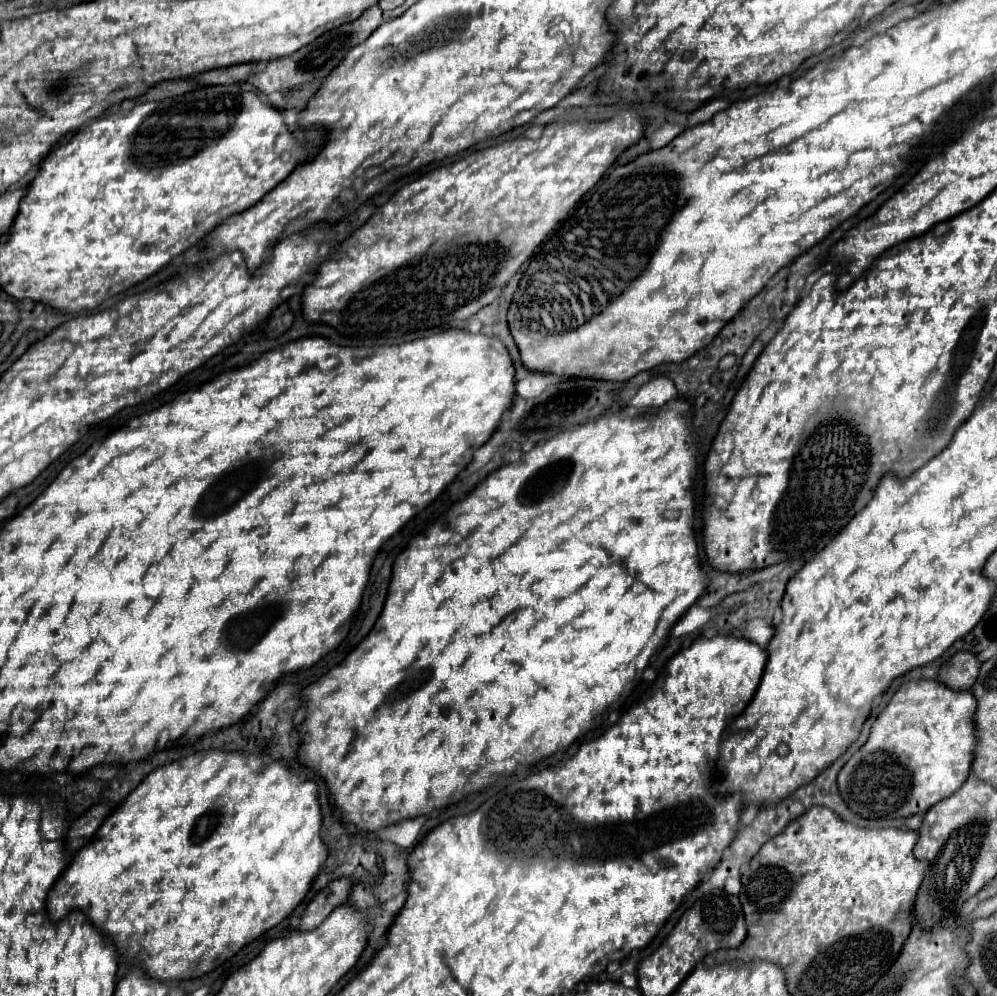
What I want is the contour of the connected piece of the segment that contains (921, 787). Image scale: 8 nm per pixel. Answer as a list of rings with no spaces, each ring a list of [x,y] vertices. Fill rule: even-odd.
[[[908,680],[892,696],[888,706],[872,724],[866,744],[852,754],[848,764],[838,774],[838,788],[852,812],[864,818],[902,818],[924,814],[936,802],[956,792],[968,778],[976,756],[976,698],[970,690],[952,690],[938,680]]]

